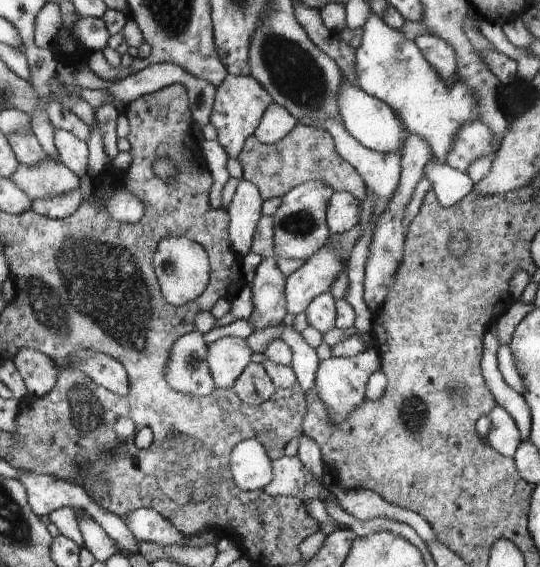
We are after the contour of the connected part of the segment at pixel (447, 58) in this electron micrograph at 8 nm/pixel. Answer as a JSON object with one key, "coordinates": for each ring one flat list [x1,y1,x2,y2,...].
{"coordinates":[[431,34,415,37,414,42,423,53,423,57,427,59,427,63,435,67,440,79,449,83,457,69,455,49,447,45,443,39]]}

